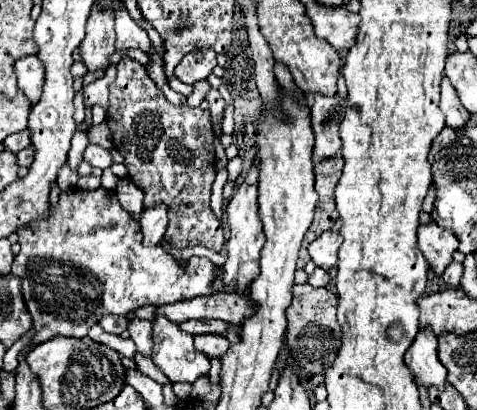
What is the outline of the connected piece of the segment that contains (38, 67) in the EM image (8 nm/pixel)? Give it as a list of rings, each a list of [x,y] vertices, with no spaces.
[[[24,57],[16,61],[16,75],[18,75],[18,89],[26,95],[32,105],[38,103],[38,97],[42,95],[42,81],[44,81],[44,69],[38,57]]]

